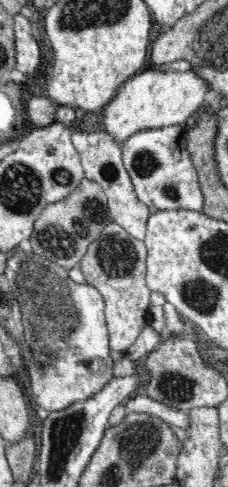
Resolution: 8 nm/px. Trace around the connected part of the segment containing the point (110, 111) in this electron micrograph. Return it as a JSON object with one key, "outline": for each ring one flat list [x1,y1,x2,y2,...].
{"outline":[[160,68,146,69,144,72,130,77,120,88,115,97,99,111,99,121,103,131,108,132,118,143,126,141,130,135,138,133,138,131,144,131,144,129,162,129,168,127,168,125,186,126,186,119,194,111,210,104,210,102,207,102,207,97,211,93,211,89,203,78,200,78,194,70,189,68,184,71,174,71,168,68,165,68,164,71]]}

